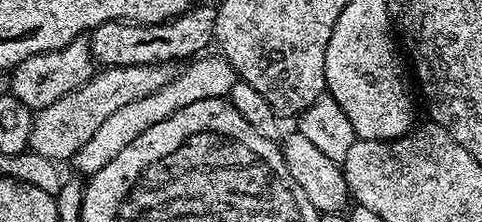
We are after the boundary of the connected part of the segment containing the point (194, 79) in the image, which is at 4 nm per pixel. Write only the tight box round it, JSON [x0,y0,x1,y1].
[73,53,237,176]

